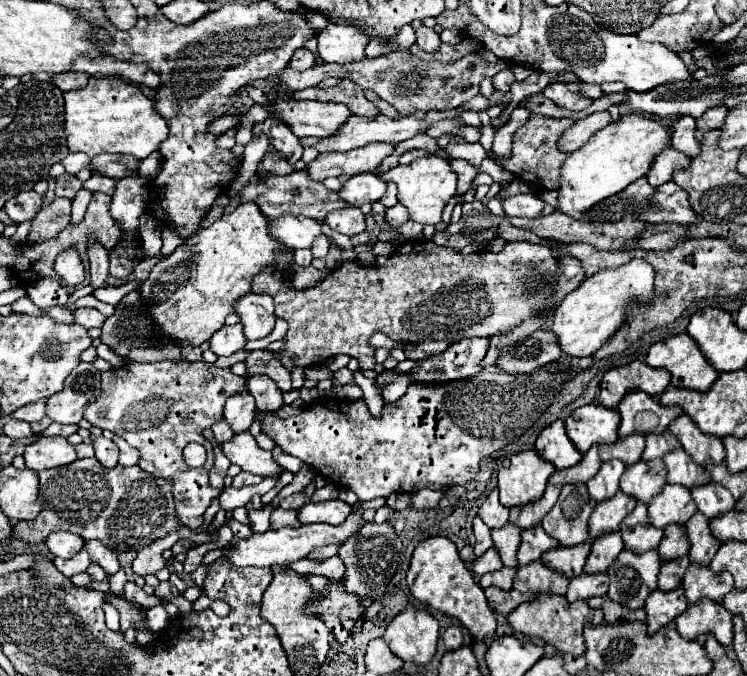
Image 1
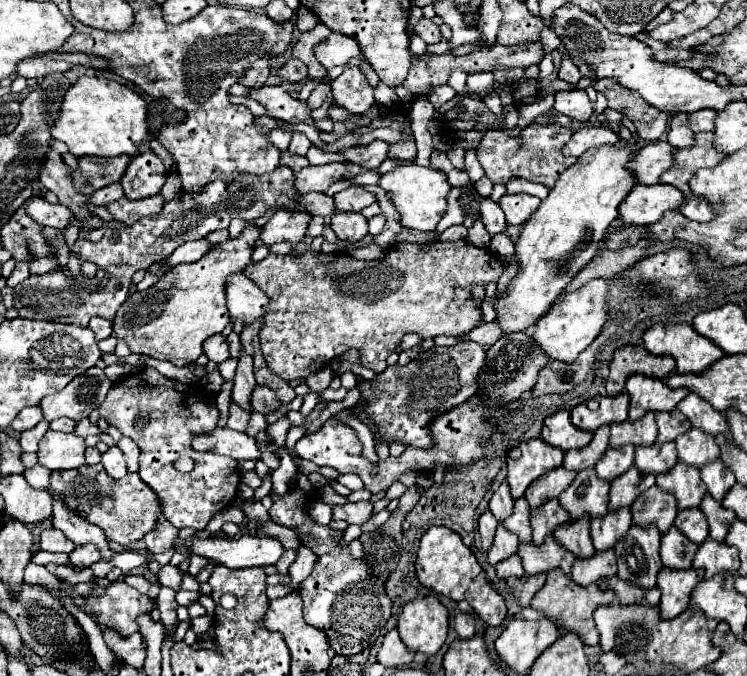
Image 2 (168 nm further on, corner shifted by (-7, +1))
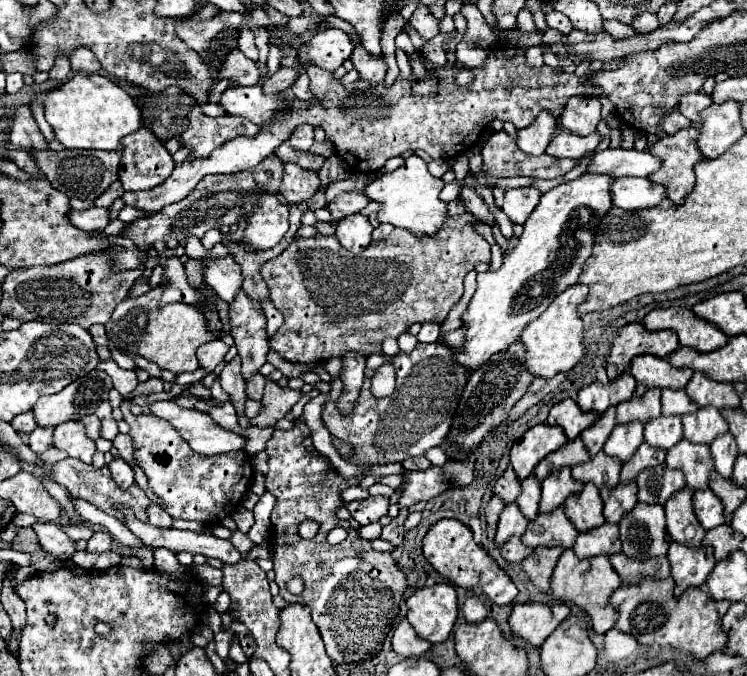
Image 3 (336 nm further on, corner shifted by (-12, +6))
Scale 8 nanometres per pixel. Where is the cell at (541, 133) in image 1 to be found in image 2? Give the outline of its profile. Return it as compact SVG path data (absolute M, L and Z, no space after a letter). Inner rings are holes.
M531 124L525 130L521 130L521 134L515 138L509 138L503 130L493 130L481 138L477 146L477 158L485 174L493 180L493 184L507 184L513 178L523 178L553 188L563 170L567 170L577 162L577 158L565 158L561 154L561 146L571 138L571 134L573 134L571 128L563 128L559 124L549 126Z

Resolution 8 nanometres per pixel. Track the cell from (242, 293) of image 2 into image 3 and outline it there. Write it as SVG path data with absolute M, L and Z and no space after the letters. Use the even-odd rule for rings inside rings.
M226 257L226 259L204 259L204 265L206 265L206 271L204 271L204 279L206 283L228 303L232 303L236 299L236 295L240 293L242 289L242 281L244 281L244 275L240 271L240 265L232 259L232 257Z

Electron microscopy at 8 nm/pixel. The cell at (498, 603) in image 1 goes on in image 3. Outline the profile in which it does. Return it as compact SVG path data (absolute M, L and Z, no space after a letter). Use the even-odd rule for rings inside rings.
M538 547L532 551L530 557L522 561L524 573L534 583L534 587L538 587L542 593L550 591L550 577L552 577L552 571L556 567L560 553L562 553L562 547L554 547L554 549Z

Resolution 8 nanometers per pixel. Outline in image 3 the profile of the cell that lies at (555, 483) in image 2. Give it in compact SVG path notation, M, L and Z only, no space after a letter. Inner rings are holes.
M574 439L574 441L568 441L564 447L560 447L556 453L550 453L546 459L542 459L534 469L534 475L542 483L552 471L562 469L562 467L580 465L580 463L588 461L588 457L590 455L588 455L584 443L580 439Z

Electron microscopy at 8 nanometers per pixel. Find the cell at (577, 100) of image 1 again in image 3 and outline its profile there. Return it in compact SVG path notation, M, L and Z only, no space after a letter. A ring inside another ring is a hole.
M572 97L560 115L560 123L576 135L590 135L600 121L600 101L596 97Z

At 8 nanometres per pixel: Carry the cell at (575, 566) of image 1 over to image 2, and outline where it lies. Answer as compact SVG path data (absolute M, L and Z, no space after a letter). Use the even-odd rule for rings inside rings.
M587 514L579 520L567 522L567 526L565 524L557 526L553 534L577 558L589 558L591 554L595 554L595 548L591 544L591 530L589 530L589 516Z

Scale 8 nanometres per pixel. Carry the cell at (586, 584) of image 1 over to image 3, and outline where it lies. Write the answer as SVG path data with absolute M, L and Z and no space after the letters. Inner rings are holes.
M604 523L598 529L592 529L590 533L580 533L574 543L576 557L590 559L598 555L614 555L620 553L620 537L618 537L618 525Z

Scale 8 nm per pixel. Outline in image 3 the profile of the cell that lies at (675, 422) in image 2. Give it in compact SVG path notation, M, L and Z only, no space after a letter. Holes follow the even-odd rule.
M664 389L662 391L662 415L664 417L670 417L670 415L682 417L682 415L688 415L694 411L698 411L698 407L688 399L684 389L680 389L680 391Z

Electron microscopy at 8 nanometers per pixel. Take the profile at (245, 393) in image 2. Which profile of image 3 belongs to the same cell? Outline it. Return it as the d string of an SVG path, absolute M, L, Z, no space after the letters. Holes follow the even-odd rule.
M244 291L230 305L230 325L232 337L242 359L242 377L248 379L260 371L266 363L268 353L268 335L266 335L266 317L260 303L248 299Z

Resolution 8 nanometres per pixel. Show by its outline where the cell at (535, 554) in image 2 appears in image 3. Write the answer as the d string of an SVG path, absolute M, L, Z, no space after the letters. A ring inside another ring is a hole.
M558 507L552 513L538 513L538 517L530 521L526 533L522 535L522 541L530 549L536 549L540 545L548 547L560 545L564 549L572 549L576 537L578 531L564 515L564 507Z

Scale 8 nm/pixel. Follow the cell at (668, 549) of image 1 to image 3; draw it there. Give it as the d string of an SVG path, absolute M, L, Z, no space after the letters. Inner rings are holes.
M710 489L696 491L694 497L692 497L692 505L694 505L694 513L696 513L700 525L706 531L726 523L724 521L724 513L722 513L722 503Z

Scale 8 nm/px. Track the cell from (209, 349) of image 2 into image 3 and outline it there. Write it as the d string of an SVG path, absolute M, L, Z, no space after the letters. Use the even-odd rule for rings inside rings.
M214 339L214 341L208 341L204 343L198 351L196 351L196 357L198 357L198 363L200 367L204 367L206 371L214 371L214 367L224 361L224 355L228 353L228 345L222 341L222 339Z

